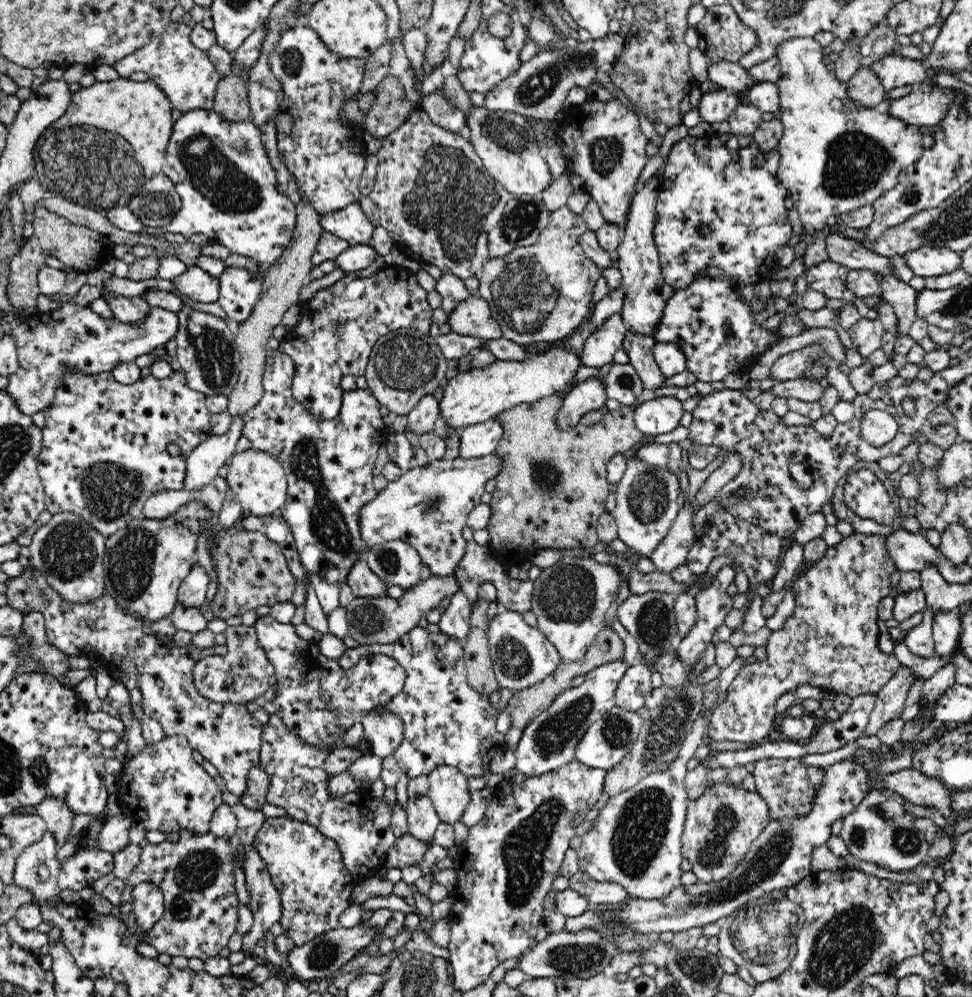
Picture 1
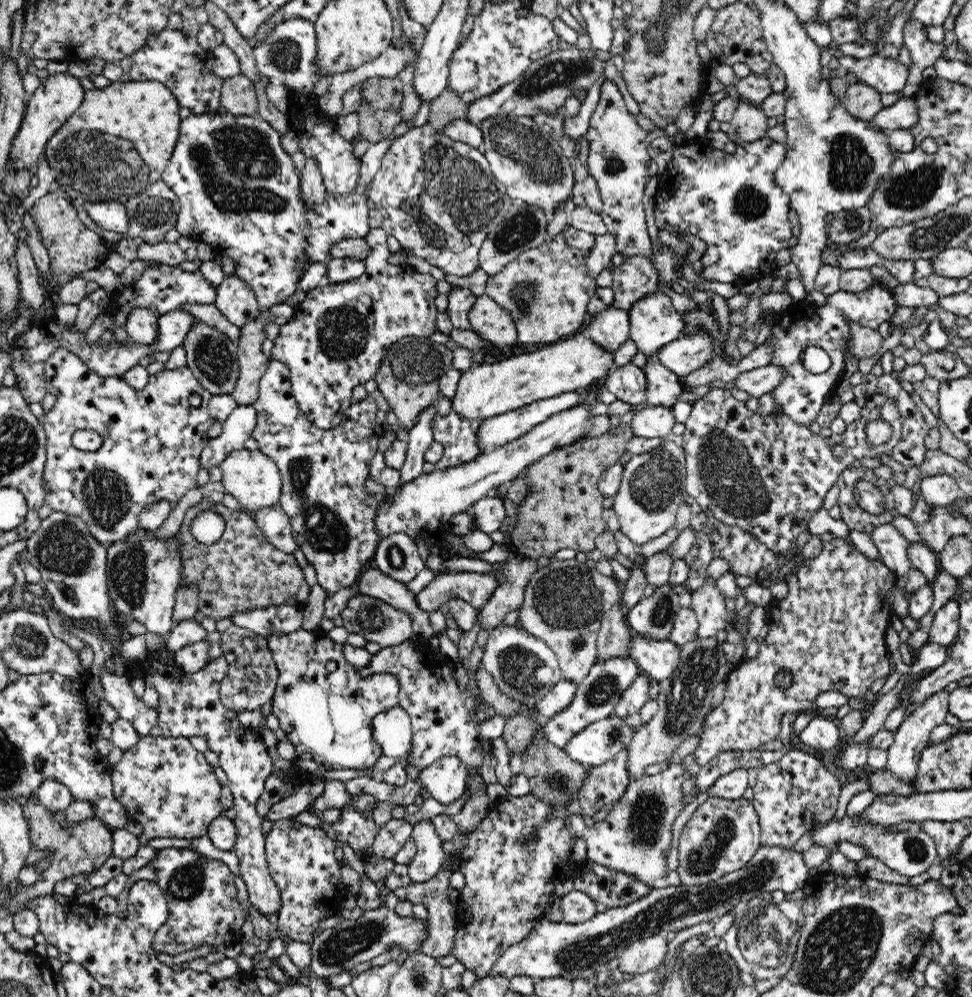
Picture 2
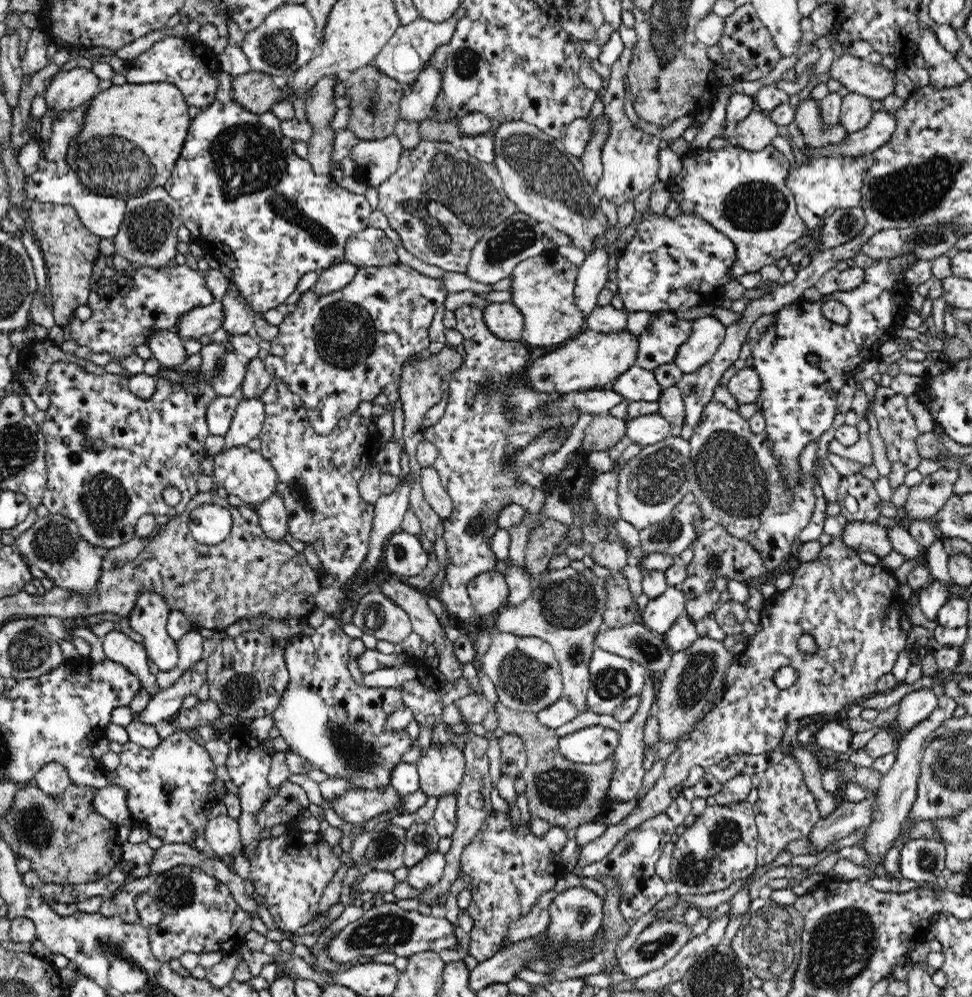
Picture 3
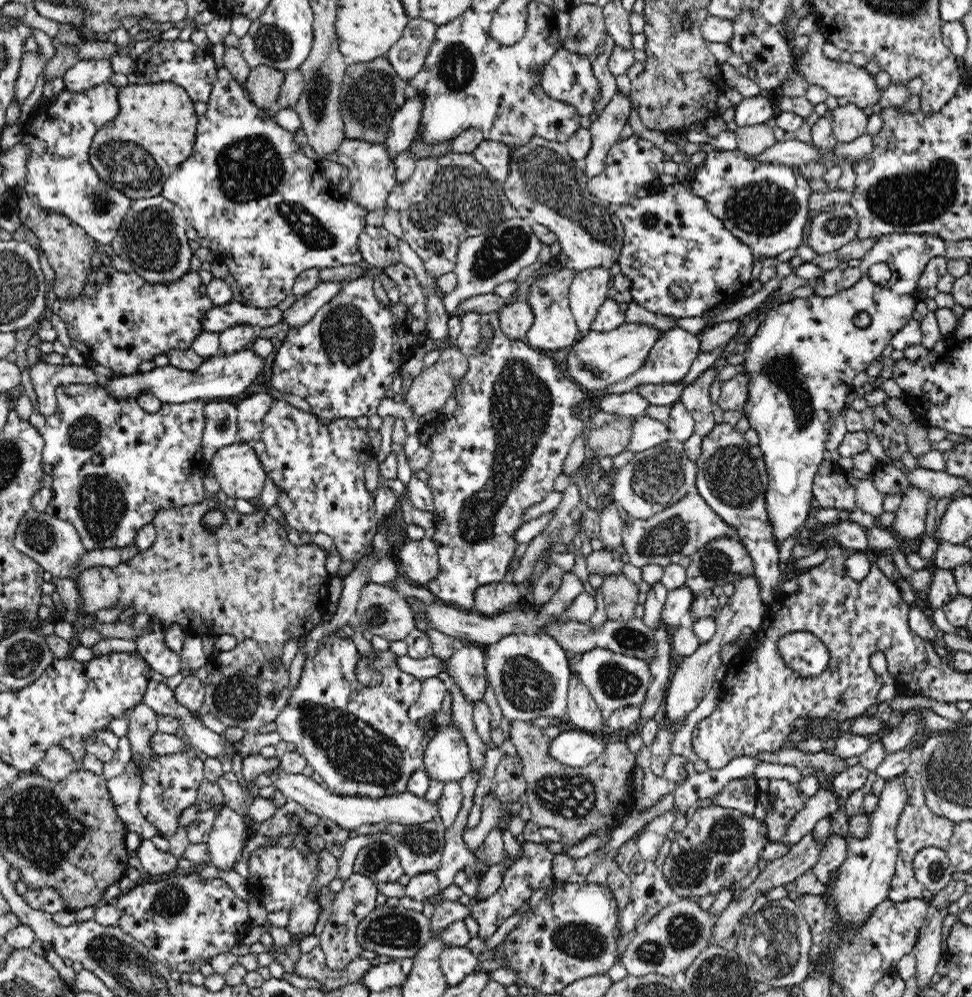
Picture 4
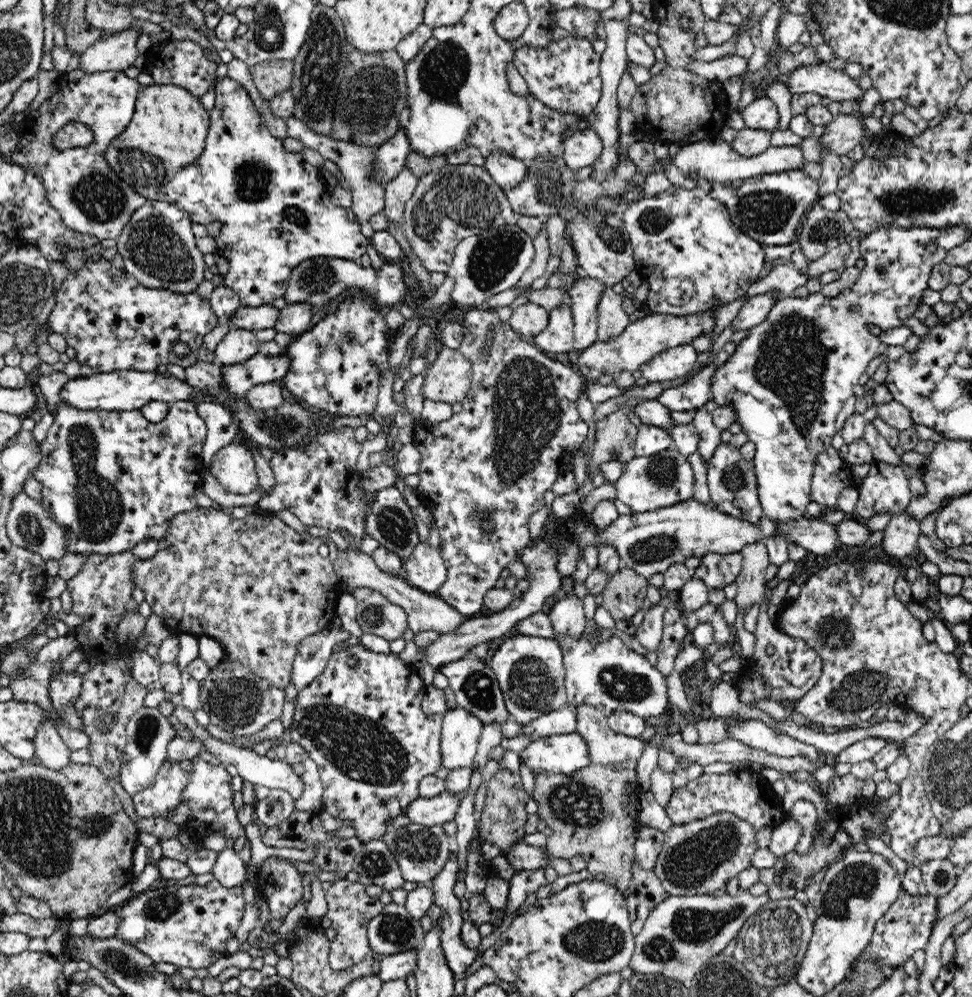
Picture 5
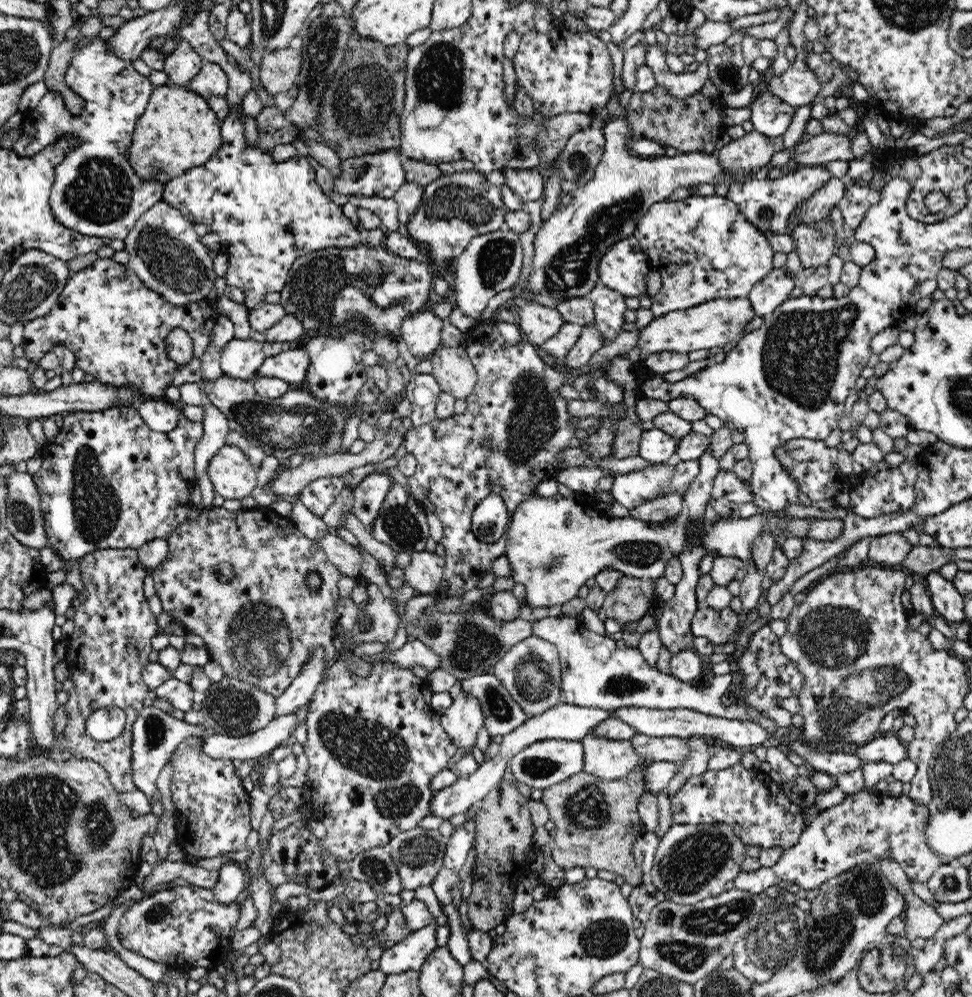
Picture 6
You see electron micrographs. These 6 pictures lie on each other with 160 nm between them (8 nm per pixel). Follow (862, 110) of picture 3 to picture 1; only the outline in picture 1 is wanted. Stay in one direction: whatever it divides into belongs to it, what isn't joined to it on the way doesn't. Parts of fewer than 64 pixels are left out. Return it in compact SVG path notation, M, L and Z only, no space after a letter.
M861 66L847 82L847 89L862 106L876 106L889 95L871 66Z

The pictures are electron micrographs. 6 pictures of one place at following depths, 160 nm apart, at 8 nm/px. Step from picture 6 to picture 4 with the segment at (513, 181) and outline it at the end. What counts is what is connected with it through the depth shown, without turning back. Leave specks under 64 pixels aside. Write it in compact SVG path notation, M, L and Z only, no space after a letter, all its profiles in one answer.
M484 139L472 150L472 154L492 178L502 183L508 178L510 149L507 144Z

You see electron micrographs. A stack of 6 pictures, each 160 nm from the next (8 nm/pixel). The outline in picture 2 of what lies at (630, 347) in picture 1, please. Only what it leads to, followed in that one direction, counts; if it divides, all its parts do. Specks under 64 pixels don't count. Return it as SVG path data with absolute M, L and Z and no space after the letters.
M656 355L647 357L642 368L646 376L646 402L651 406L666 406L672 408L682 390L685 390L684 381L674 372L666 369Z

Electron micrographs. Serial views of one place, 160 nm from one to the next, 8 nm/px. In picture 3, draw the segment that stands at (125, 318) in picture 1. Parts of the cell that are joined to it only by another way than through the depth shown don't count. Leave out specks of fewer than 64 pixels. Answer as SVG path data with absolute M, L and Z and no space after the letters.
M151 329L145 344L153 358L164 367L178 366L187 361L183 341L173 330Z

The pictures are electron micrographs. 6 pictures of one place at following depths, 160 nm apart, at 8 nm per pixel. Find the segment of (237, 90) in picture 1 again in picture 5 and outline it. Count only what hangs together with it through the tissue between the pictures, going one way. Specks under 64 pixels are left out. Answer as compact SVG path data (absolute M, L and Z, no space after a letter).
M291 60L264 61L250 67L254 84L264 100L271 101L289 88L293 81Z

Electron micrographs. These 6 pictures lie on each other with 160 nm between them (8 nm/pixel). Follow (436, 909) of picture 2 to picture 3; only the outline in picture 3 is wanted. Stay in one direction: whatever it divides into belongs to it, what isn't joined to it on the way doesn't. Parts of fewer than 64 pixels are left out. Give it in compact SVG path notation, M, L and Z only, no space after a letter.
M473 733L465 734L465 747L463 753L466 759L465 773L460 785L460 789L457 791L457 826L455 832L452 834L452 847L449 852L445 854L445 870L440 881L430 888L424 888L424 890L418 890L413 886L410 886L408 882L399 882L393 890L393 894L396 899L404 898L418 898L420 904L431 906L442 906L444 905L452 883L459 878L461 872L461 856L466 846L470 846L474 842L474 838L480 832L480 828L484 826L486 820L493 812L493 805L490 798L492 792L492 779L490 778L490 770L488 766L488 741L489 736L477 736Z

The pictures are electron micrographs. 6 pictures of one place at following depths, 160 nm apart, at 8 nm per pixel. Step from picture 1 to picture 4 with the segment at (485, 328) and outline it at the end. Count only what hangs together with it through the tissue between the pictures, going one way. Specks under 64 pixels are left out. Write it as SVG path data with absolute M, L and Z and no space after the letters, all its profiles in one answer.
M515 300L512 304L506 303L496 314L501 332L508 339L527 341L528 330L534 323L534 314L526 301Z

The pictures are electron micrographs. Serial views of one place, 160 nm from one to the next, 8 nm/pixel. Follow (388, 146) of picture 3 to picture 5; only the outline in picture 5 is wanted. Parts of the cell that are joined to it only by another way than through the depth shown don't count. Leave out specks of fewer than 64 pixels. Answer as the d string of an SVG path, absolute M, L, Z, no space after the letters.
M294 116L286 119L285 122L287 136L298 138L306 148L317 150L326 161L330 160L342 171L345 186L350 190L352 196L351 208L356 213L358 222L361 224L362 234L367 239L370 239L375 232L372 225L370 225L370 218L382 212L385 207L385 185L373 179L373 160L376 148L317 135L306 123L298 118L294 118Z

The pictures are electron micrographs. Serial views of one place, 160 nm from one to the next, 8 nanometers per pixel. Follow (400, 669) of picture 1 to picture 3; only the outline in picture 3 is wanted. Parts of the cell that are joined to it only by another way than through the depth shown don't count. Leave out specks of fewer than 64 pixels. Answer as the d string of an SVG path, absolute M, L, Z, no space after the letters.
M327 615L313 634L306 635L302 632L287 640L282 648L282 657L290 678L273 712L273 724L278 727L291 752L304 756L313 769L325 772L330 777L346 778L357 789L384 790L389 786L390 770L401 762L402 754L412 746L405 730L386 733L382 729L386 716L402 705L402 691L397 688L362 686L354 680L348 666L348 646L352 639L342 631L335 617Z

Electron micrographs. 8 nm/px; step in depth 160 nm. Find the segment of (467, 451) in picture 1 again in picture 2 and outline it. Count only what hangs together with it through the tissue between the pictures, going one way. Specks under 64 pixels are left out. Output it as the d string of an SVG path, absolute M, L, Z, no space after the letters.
M579 391L560 394L560 396L554 396L553 398L540 400L532 404L523 406L522 408L493 416L492 418L482 419L478 430L476 430L476 444L481 453L488 453L498 448L498 446L505 446L510 441L516 440L523 434L530 432L537 424L544 422L547 418L550 418L552 414L558 414L570 406L584 405L587 401L596 402L595 392Z

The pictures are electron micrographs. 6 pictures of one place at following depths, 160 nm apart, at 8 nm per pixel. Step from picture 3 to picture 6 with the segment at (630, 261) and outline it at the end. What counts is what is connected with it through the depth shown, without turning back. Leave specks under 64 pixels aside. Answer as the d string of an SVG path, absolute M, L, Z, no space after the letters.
M693 194L682 200L670 200L667 197L654 202L648 207L646 214L638 218L632 236L640 241L640 249L646 254L651 270L660 274L661 288L651 298L650 309L654 317L687 310L716 299L747 297L754 285L770 274L772 268L774 251L768 243L768 236L751 225L726 196Z

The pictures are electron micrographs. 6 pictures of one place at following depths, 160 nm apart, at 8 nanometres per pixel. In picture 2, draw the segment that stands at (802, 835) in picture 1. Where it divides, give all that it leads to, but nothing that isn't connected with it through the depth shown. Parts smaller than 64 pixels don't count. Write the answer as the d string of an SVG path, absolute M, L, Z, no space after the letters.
M762 845L756 850L754 857L735 872L726 874L717 882L702 885L679 885L662 886L658 889L648 890L648 894L626 906L606 908L602 912L596 912L590 920L585 920L581 924L567 924L564 921L555 923L544 918L537 922L528 938L522 940L520 944L512 946L505 951L501 958L494 964L491 974L500 974L510 979L512 976L530 976L535 980L552 977L562 977L568 980L583 978L585 981L590 976L596 975L602 970L610 960L619 956L630 944L654 934L667 934L683 929L689 929L702 924L702 922L716 922L724 914L732 910L742 908L751 898L762 897L764 892L772 893L774 890L782 892L794 892L802 888L811 877L810 868L806 865L804 854L797 852L792 847Z

